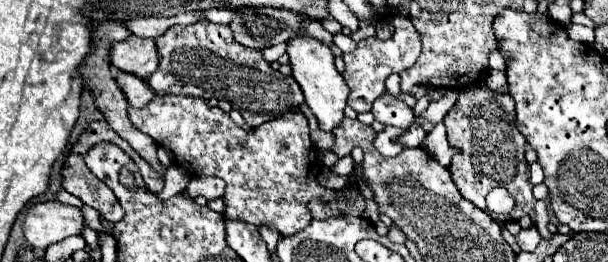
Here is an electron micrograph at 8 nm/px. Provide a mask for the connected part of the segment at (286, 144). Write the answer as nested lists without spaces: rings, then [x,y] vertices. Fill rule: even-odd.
[[[155,96],[153,102],[151,102],[149,106],[145,106],[145,108],[131,108],[131,106],[129,106],[129,120],[131,120],[143,134],[149,134],[159,146],[167,148],[167,150],[171,152],[171,156],[173,156],[173,164],[181,166],[181,168],[187,170],[191,176],[217,176],[217,178],[225,180],[225,184],[227,184],[225,194],[223,194],[223,202],[225,202],[225,212],[223,212],[223,216],[225,216],[225,220],[241,220],[241,222],[247,222],[247,224],[257,226],[257,228],[267,226],[267,228],[271,228],[271,230],[277,230],[281,236],[293,236],[293,234],[301,232],[301,230],[309,224],[309,208],[307,208],[307,204],[309,204],[311,200],[337,202],[337,200],[341,198],[341,192],[329,190],[329,188],[321,186],[319,180],[317,180],[319,170],[321,170],[321,160],[319,160],[319,154],[317,154],[317,150],[315,150],[315,146],[313,146],[313,142],[311,142],[311,138],[309,138],[309,122],[307,122],[307,118],[305,118],[301,112],[285,112],[281,118],[269,120],[269,122],[265,122],[265,124],[253,128],[251,132],[247,132],[247,130],[239,128],[239,126],[229,118],[229,114],[223,112],[219,106],[211,108],[211,106],[207,106],[207,102],[201,100],[201,98],[193,98],[193,96]]]

